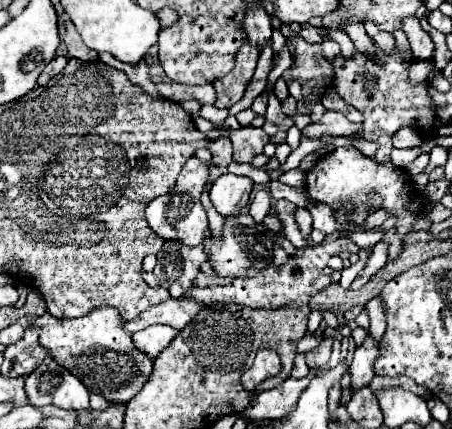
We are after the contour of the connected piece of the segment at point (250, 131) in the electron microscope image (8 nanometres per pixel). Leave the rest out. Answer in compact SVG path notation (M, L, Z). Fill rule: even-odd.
M252 125L230 131L228 137L234 147L234 161L238 163L250 163L256 155L264 151L264 145L270 141L270 137L262 129L256 129Z

